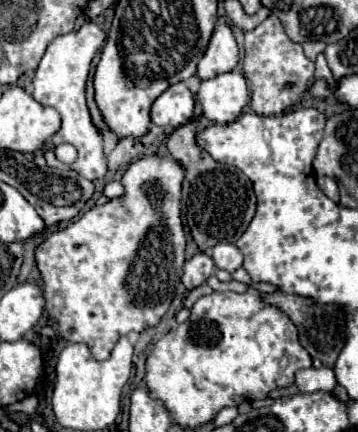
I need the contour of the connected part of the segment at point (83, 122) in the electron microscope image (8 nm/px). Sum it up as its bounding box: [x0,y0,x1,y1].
[34,21,106,181]

